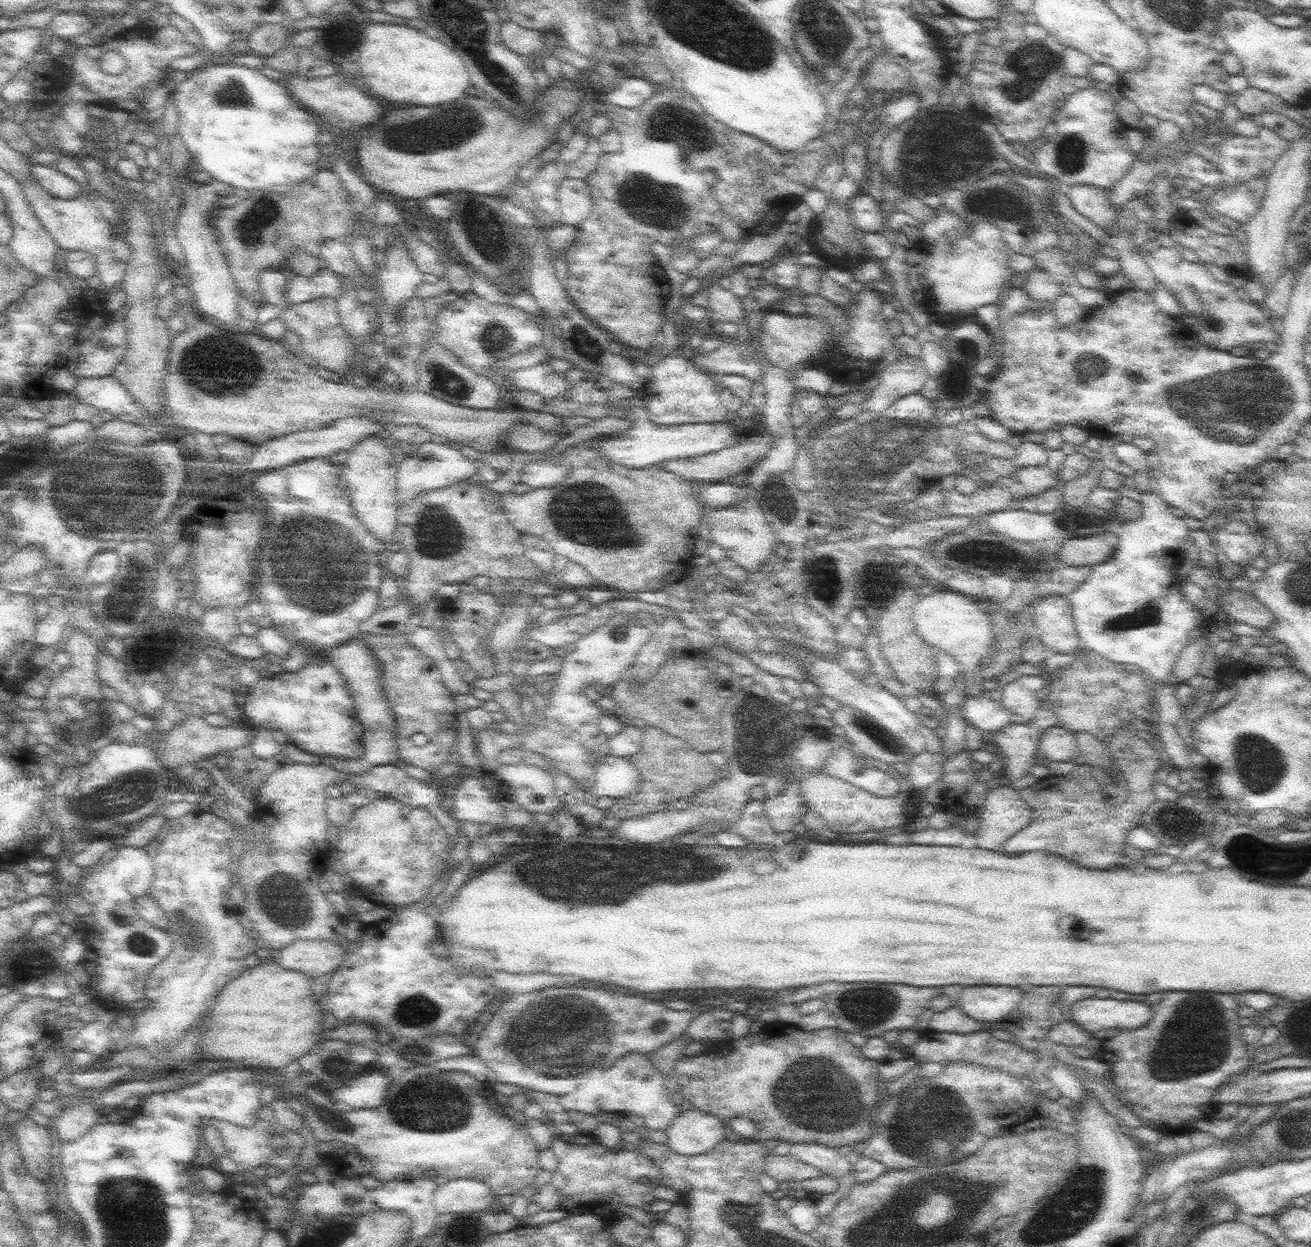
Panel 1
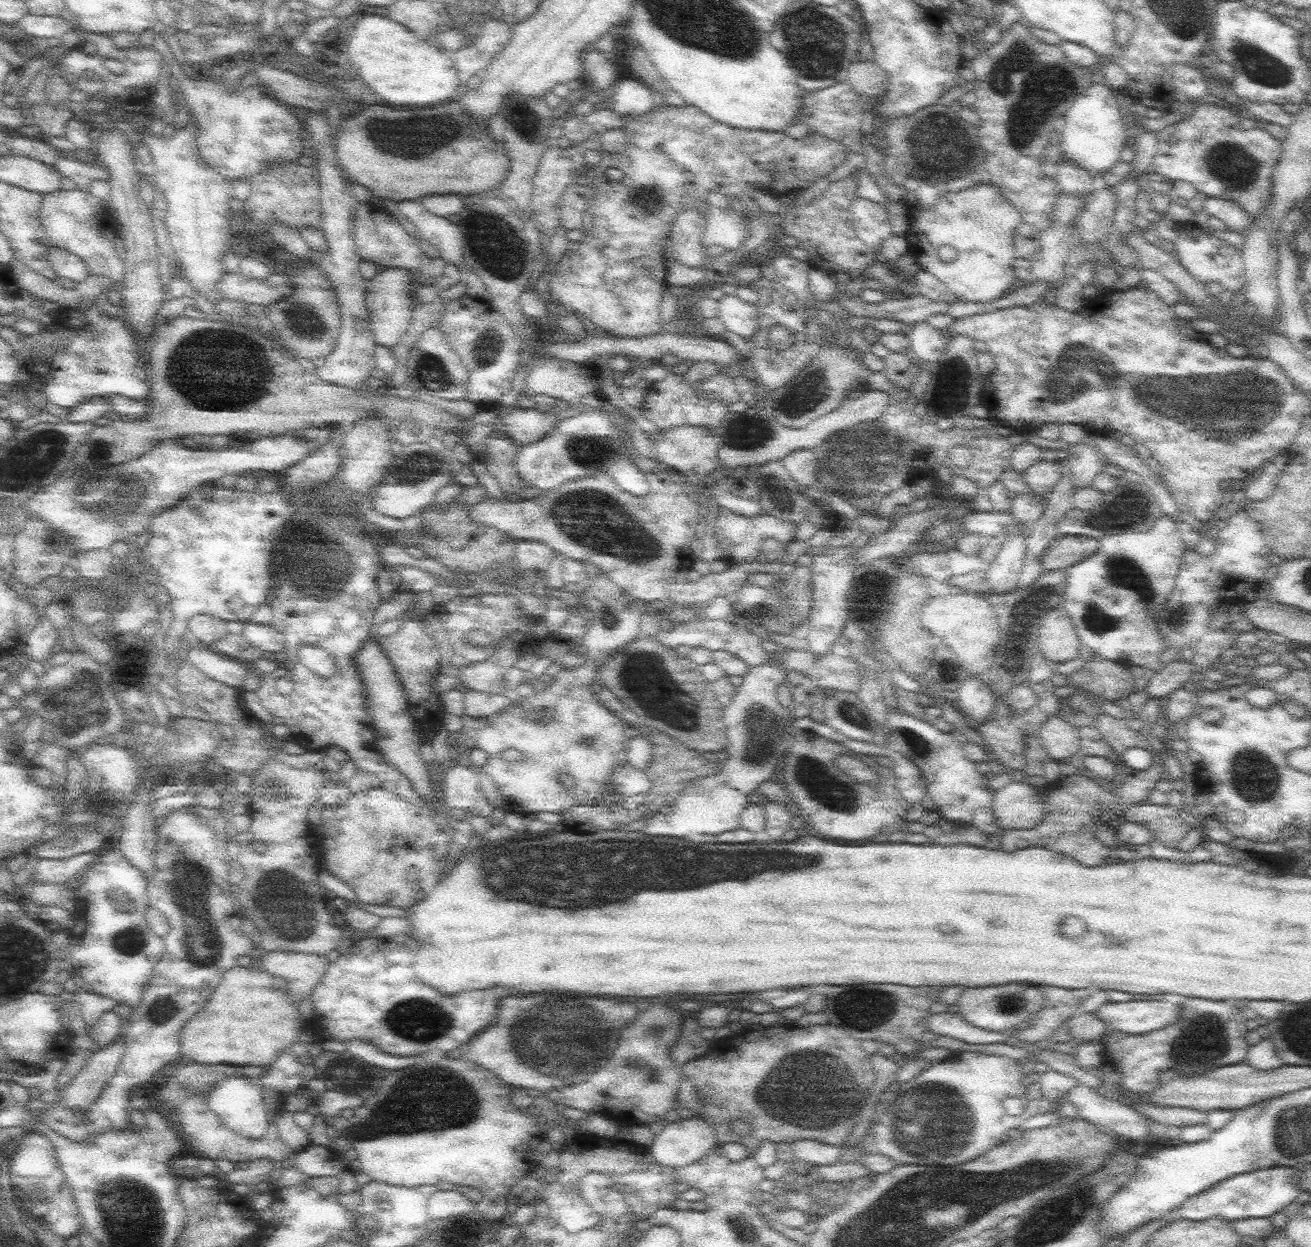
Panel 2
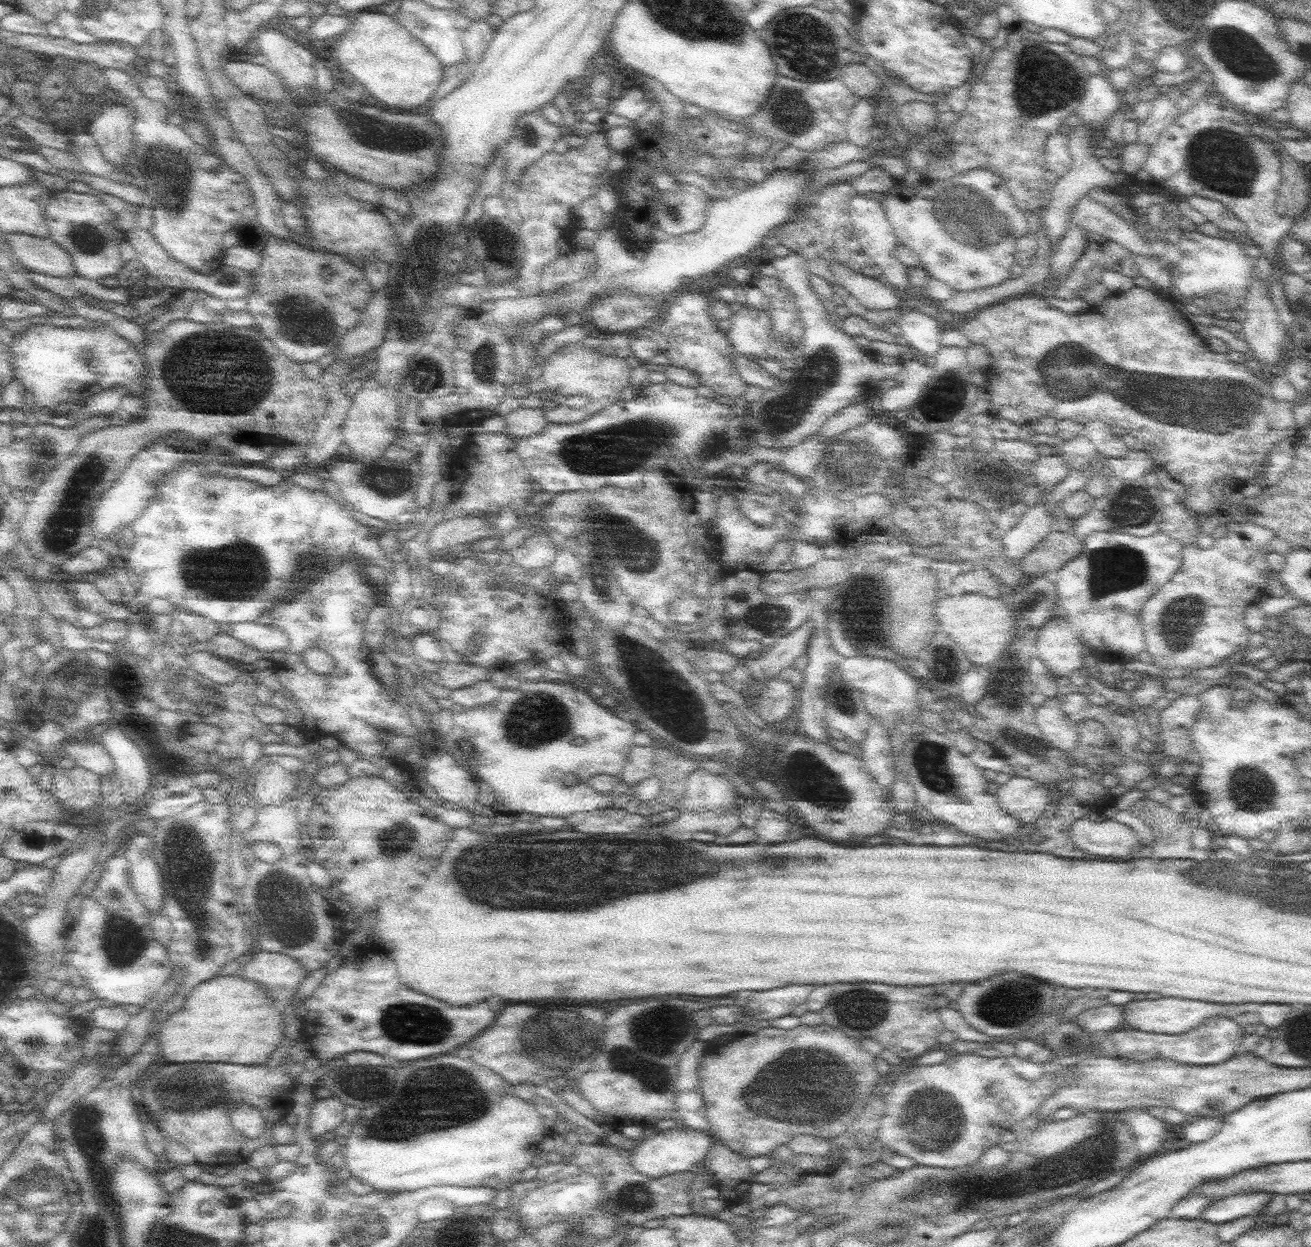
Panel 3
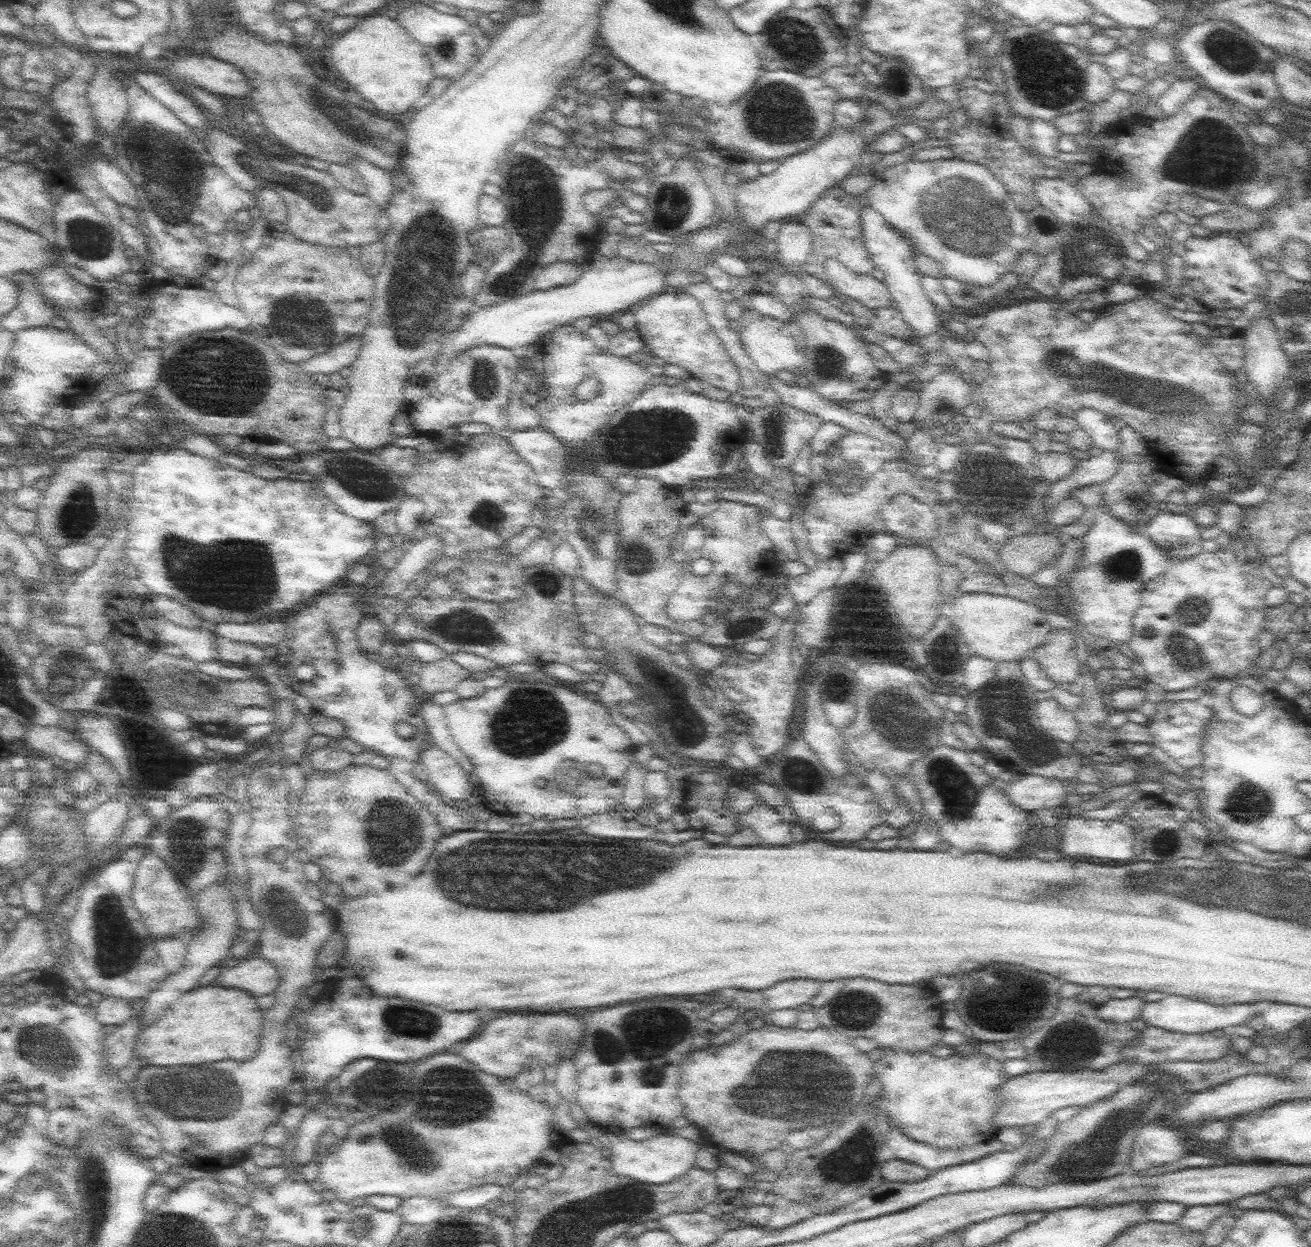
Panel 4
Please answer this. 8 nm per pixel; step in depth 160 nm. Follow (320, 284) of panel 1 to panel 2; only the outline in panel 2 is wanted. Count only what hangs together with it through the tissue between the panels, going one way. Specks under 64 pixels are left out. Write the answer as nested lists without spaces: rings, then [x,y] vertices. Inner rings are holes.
[[[274,270],[266,280],[254,280],[243,274],[226,273],[219,282],[225,299],[244,299],[248,304],[270,306],[293,293],[290,275]]]

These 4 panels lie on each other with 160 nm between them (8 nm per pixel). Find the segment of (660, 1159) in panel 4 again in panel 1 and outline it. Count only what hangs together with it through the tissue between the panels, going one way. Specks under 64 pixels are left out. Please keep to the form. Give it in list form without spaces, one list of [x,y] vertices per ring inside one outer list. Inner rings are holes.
[[[696,1107],[681,1110],[665,1133],[667,1145],[684,1156],[704,1154],[726,1139],[724,1122]]]

